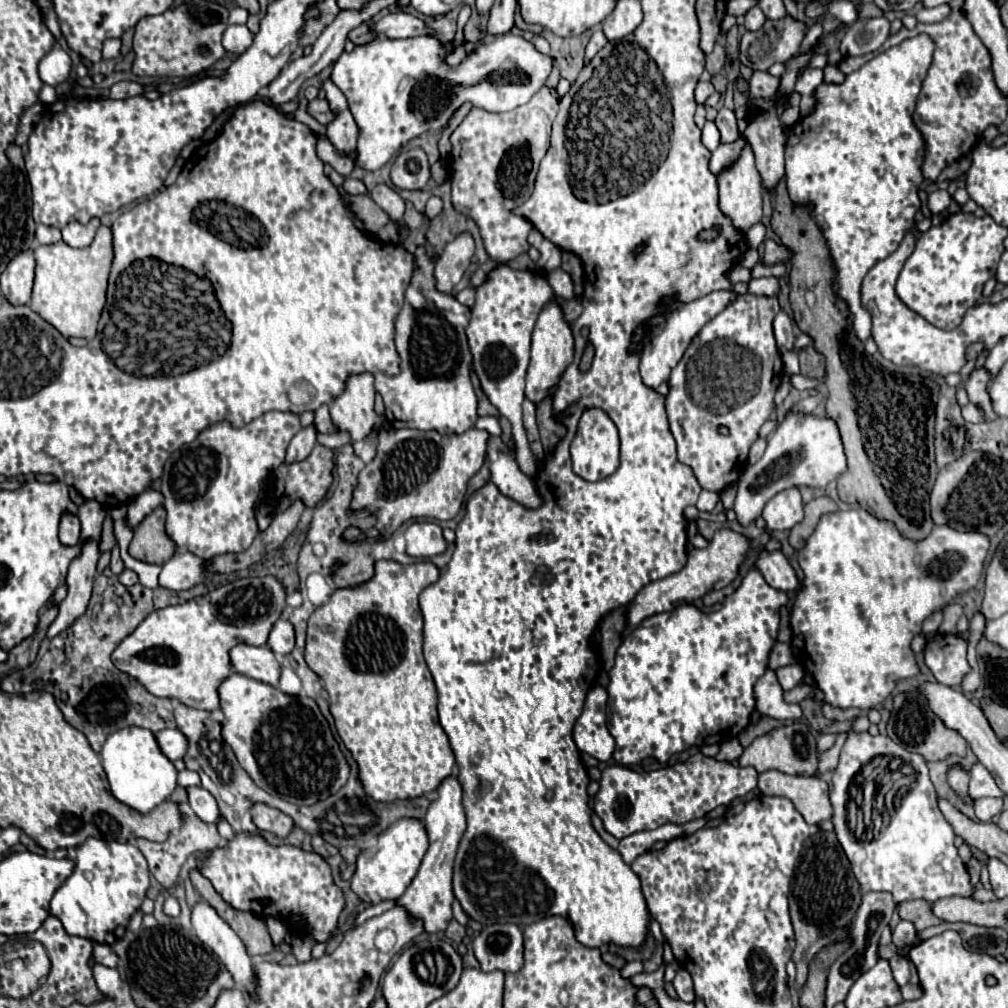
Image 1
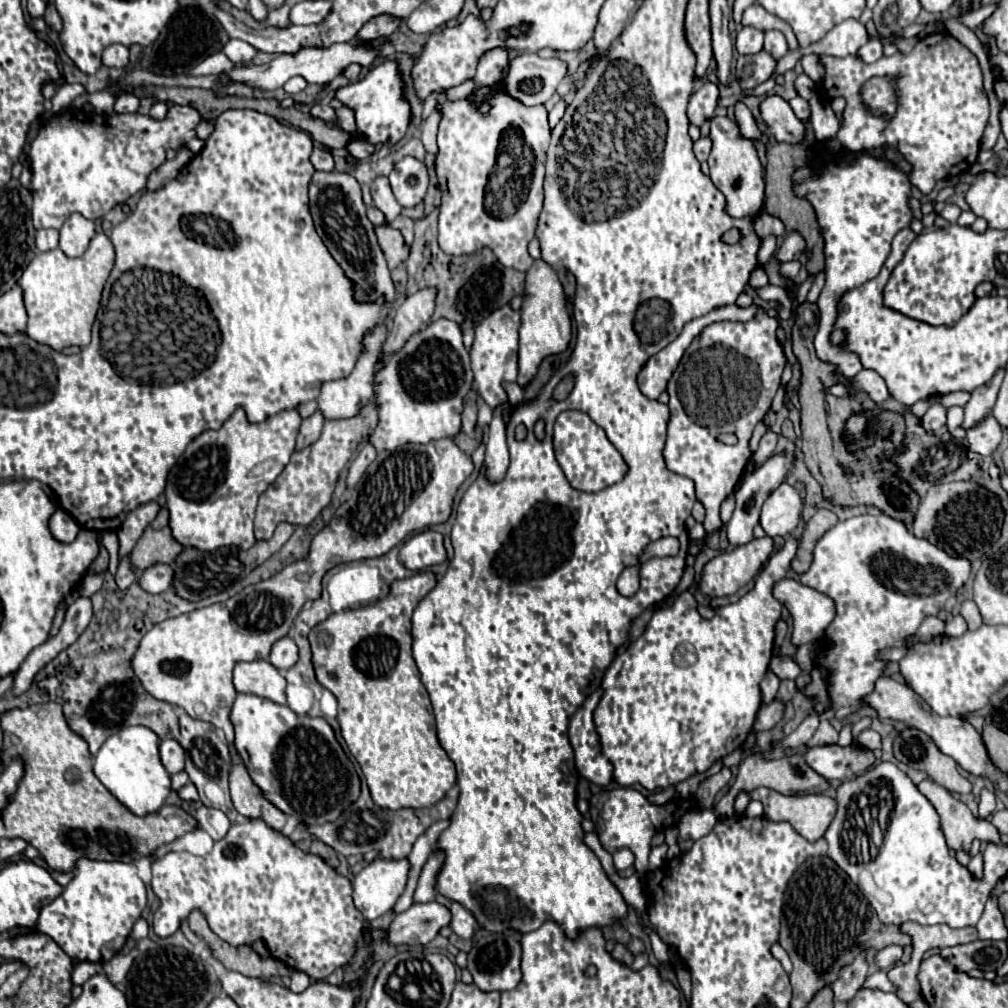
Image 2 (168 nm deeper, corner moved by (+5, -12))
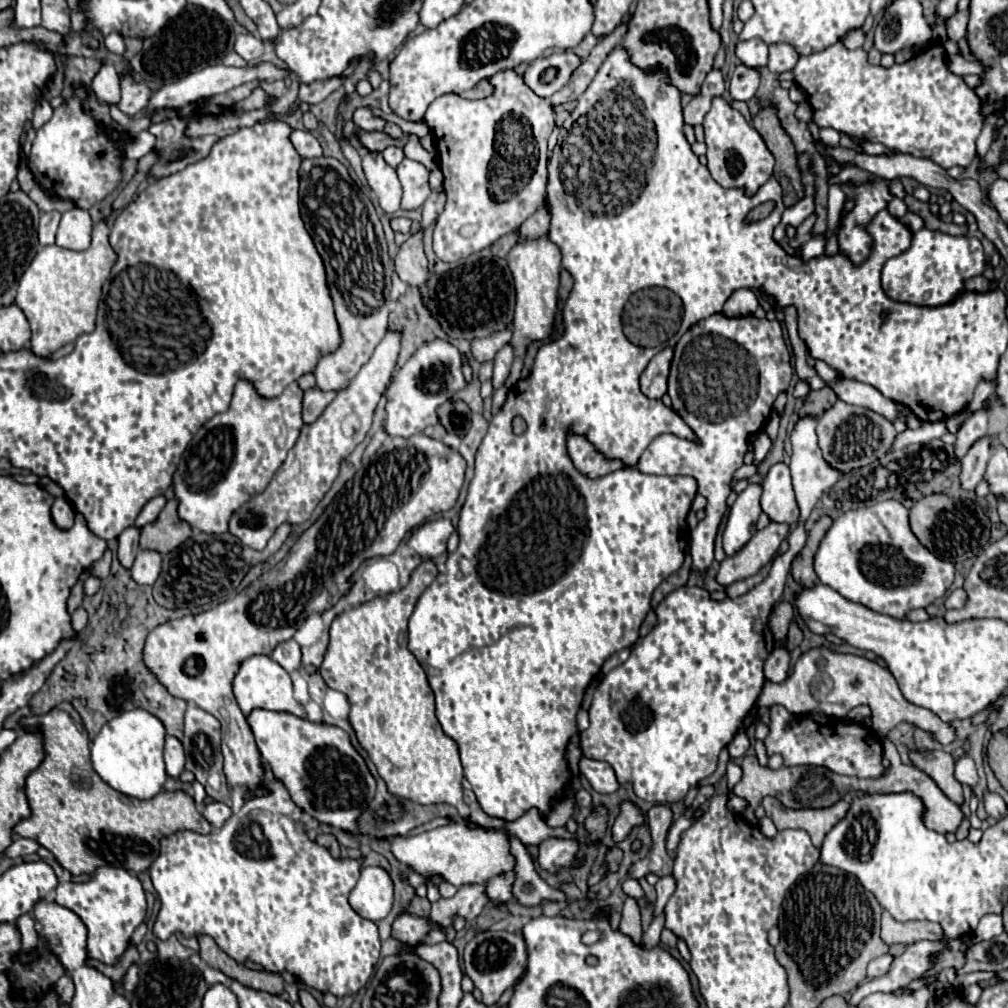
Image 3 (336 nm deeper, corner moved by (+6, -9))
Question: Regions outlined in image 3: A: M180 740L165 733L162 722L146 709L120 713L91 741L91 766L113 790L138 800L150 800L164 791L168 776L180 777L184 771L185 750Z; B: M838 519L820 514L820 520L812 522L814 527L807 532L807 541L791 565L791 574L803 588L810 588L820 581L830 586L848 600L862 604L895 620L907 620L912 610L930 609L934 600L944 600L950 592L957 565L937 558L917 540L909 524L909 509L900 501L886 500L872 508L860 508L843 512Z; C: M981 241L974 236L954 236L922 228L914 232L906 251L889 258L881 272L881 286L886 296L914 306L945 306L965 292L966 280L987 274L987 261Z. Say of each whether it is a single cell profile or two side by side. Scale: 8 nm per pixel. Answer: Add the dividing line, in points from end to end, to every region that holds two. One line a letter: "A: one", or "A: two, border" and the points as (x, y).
A: two, border (166, 734), (164, 736), (162, 756), (164, 769), (168, 775)
B: two, border (833, 519), (819, 541), (812, 560), (813, 570), (819, 580)
C: one

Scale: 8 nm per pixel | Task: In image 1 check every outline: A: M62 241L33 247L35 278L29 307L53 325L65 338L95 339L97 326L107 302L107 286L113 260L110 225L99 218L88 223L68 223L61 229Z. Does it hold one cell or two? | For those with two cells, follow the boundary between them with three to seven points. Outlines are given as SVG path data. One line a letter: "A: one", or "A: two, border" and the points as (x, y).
A: two, border (102, 221), (95, 231), (91, 243), (86, 246), (81, 248), (71, 246), (63, 239)

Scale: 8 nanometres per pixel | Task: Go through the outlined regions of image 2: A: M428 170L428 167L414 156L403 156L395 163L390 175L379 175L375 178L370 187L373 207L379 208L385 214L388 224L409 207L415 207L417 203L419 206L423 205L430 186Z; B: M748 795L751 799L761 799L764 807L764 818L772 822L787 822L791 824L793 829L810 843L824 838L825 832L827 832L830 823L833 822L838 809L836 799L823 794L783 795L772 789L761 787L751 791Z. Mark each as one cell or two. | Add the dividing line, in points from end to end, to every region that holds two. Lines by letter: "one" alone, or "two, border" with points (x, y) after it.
A: two, border (388, 176), (392, 195), (405, 209)
B: one

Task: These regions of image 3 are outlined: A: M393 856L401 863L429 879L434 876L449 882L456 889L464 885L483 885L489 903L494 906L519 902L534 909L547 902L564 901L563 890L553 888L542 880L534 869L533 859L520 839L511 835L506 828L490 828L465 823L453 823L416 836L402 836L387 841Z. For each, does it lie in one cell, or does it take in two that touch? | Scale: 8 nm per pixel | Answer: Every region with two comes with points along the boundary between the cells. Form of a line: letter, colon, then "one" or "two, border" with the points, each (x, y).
A: two, border (511, 835), (509, 846), (515, 859), (512, 893), (517, 901)

